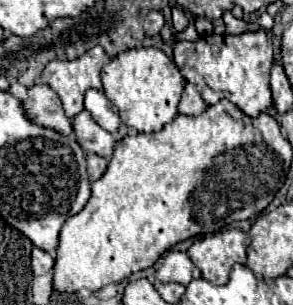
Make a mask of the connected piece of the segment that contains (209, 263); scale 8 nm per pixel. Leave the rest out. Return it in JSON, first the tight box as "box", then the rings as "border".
{"box":[187,228,251,284],"border":[[[231,228],[217,234],[197,238],[187,250],[193,264],[201,270],[201,276],[213,284],[227,284],[229,270],[233,264],[245,264],[247,246],[251,236]]]}

